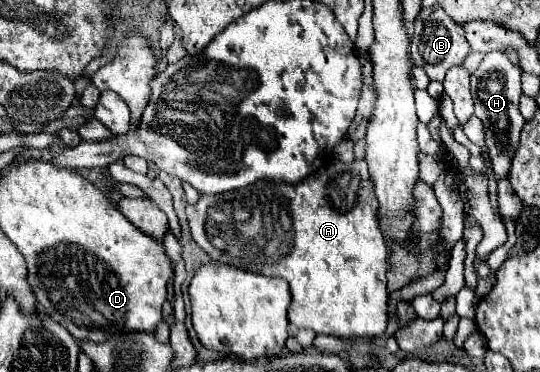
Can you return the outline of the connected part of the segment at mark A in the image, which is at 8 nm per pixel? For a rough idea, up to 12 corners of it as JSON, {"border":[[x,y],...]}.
{"border":[[366,160],[186,206],[216,262],[288,280],[288,320],[388,324]]}

